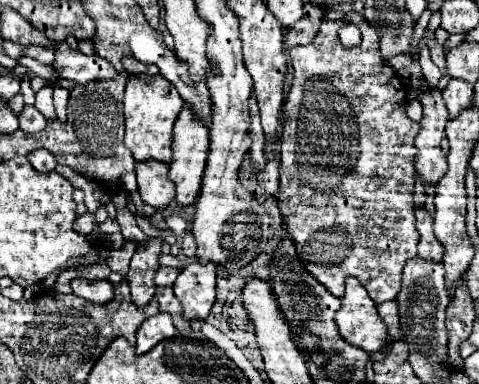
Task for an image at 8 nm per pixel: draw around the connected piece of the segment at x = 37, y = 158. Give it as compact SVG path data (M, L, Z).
M45 149L31 151L31 153L27 155L27 159L29 159L29 163L31 163L37 171L53 171L55 165L57 165L55 157L53 157L49 151L45 151Z

